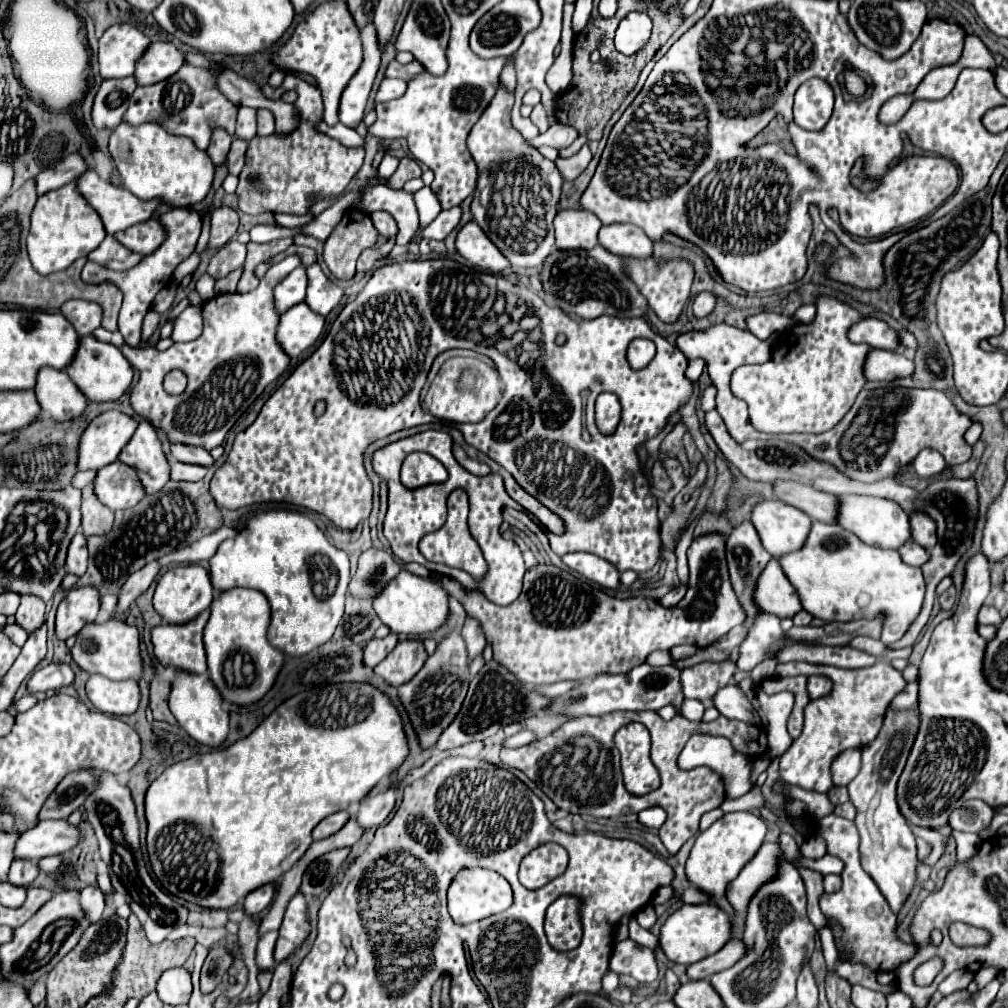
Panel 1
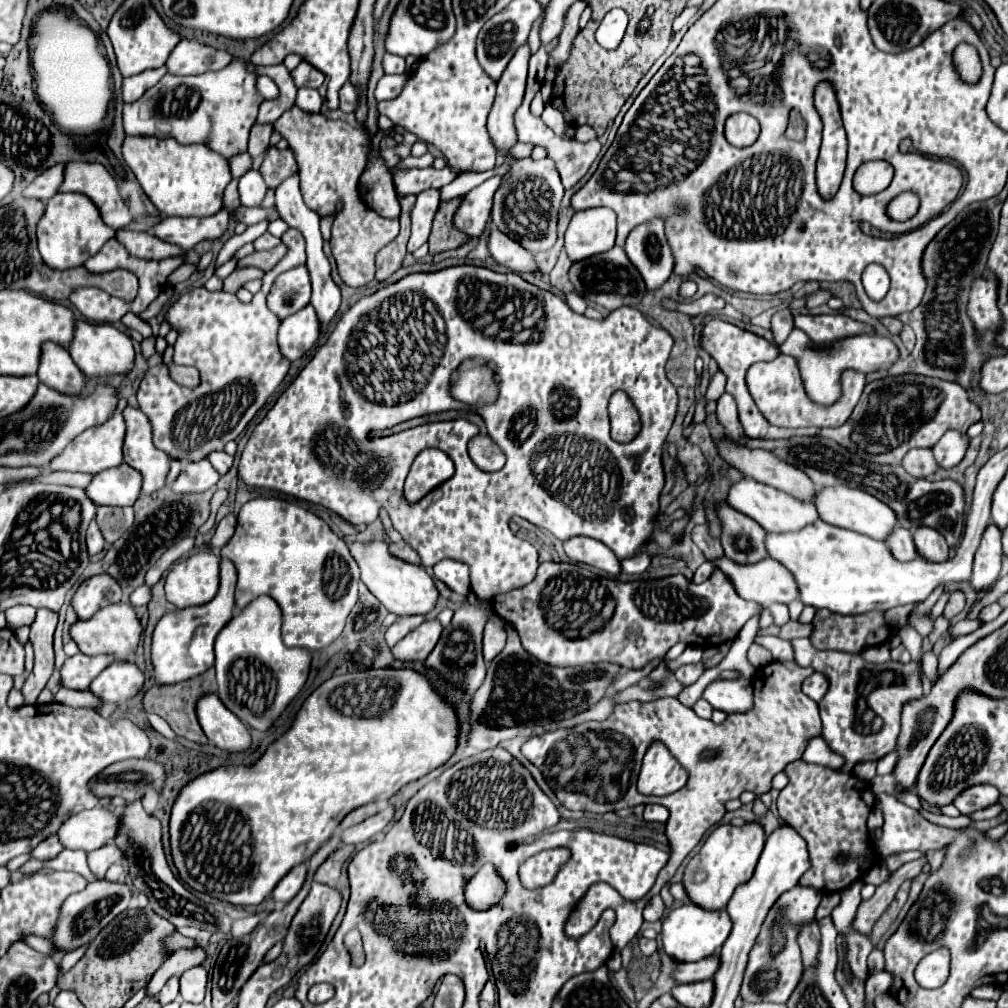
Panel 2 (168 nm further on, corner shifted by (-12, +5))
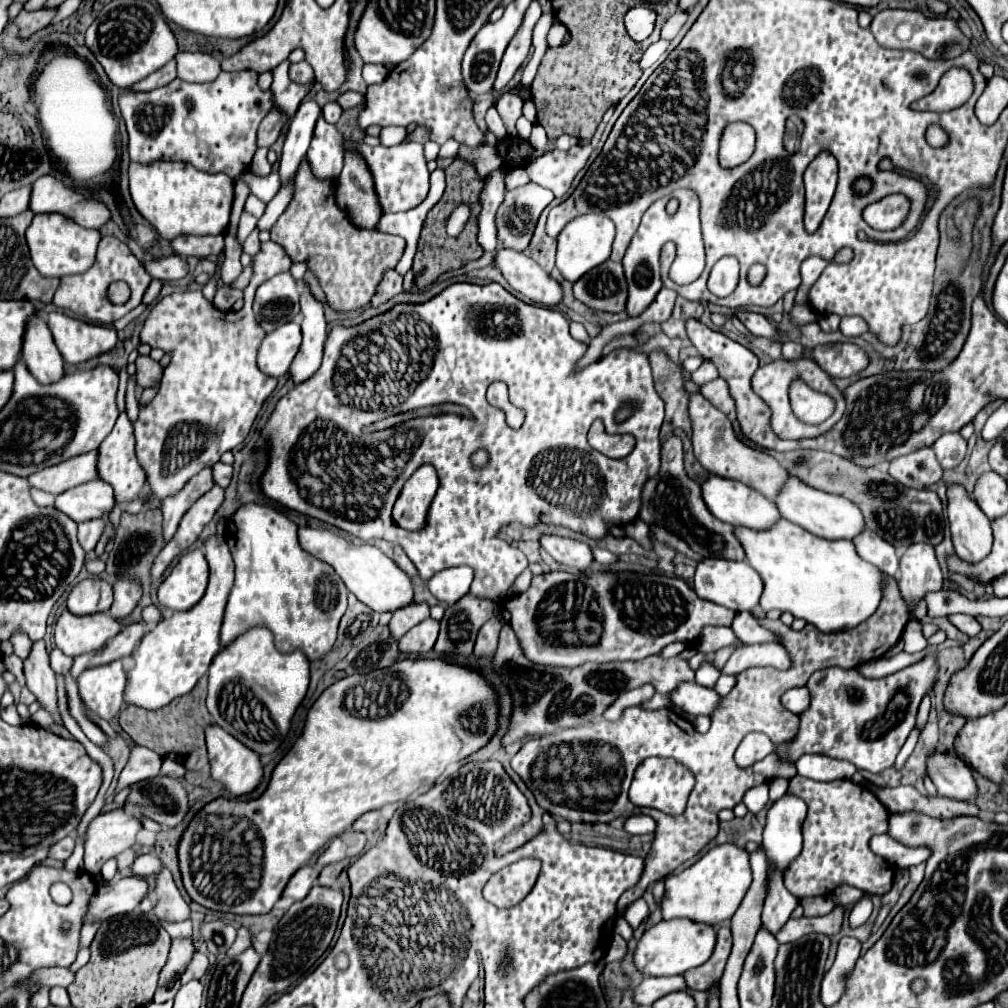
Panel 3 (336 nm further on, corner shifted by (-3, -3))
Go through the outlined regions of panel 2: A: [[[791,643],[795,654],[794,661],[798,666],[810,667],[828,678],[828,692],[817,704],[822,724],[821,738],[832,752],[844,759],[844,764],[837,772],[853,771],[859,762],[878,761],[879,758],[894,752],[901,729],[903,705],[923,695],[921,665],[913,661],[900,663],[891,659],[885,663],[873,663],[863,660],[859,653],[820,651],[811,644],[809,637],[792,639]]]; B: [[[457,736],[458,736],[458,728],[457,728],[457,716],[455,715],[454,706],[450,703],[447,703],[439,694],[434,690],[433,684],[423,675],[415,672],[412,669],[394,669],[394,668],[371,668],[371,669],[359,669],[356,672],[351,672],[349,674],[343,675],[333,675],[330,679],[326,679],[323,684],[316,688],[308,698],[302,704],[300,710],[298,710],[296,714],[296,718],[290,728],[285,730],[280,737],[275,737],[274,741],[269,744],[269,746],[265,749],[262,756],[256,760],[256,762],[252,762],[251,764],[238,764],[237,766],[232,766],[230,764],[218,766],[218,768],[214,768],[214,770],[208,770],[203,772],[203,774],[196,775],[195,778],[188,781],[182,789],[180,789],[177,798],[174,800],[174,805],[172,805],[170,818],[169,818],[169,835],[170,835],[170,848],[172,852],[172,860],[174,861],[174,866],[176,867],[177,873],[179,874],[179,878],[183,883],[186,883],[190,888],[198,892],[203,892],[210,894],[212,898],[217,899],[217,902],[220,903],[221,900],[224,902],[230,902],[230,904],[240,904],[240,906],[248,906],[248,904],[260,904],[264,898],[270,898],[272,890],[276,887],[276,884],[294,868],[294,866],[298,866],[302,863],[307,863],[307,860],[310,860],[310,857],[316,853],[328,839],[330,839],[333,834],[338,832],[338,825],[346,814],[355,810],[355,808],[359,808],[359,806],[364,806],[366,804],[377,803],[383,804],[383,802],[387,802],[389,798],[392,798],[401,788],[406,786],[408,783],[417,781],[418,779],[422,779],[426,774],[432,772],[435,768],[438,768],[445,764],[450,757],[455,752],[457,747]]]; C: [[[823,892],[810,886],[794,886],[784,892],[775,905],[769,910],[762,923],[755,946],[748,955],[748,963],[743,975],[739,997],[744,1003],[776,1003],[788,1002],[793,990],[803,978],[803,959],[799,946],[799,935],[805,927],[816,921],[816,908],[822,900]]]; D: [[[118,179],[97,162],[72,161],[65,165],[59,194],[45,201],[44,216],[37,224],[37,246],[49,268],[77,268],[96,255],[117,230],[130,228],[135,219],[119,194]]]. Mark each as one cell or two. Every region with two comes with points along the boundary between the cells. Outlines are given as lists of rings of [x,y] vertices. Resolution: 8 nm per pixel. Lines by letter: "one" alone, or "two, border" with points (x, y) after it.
A: one
B: one
C: one
D: two, border (59, 192), (72, 191), (84, 194), (96, 206), (101, 219), (115, 231)

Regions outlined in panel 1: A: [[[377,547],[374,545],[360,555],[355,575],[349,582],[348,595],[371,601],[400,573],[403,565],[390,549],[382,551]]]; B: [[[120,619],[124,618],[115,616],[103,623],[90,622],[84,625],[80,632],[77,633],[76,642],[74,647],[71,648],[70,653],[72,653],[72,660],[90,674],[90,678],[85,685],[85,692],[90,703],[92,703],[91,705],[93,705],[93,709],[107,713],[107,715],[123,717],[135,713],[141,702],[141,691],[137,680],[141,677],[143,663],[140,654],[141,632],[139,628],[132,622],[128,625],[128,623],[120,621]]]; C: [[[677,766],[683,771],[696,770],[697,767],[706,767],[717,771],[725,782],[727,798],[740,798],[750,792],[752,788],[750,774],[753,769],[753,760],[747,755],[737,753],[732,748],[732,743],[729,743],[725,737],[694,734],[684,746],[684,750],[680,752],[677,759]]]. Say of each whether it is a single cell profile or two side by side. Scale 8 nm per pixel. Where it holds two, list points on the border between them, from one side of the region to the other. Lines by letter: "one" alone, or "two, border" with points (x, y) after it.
A: one
B: two, border (90, 674), (98, 673), (113, 679), (133, 678), (136, 680)
C: one

